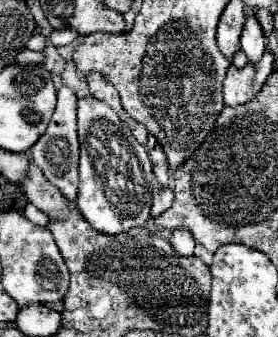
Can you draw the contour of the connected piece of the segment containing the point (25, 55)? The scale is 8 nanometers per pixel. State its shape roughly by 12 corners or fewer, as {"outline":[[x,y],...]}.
{"outline":[[22,50],[16,58],[20,64],[42,64],[44,52]]}

